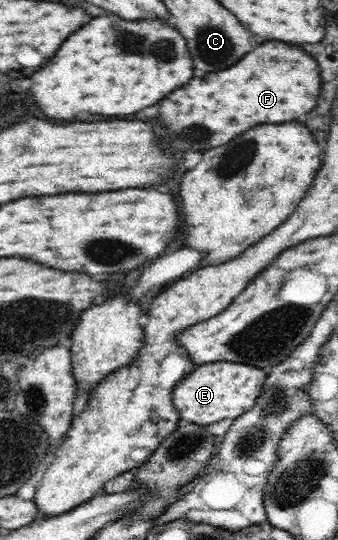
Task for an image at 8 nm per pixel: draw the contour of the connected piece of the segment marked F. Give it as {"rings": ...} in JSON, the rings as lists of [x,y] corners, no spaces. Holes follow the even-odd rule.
{"rings":[[[268,40],[248,52],[232,68],[212,72],[204,80],[192,78],[186,86],[166,96],[166,100],[160,102],[160,120],[166,138],[160,142],[162,148],[170,148],[170,154],[188,148],[204,152],[230,142],[256,124],[280,124],[310,112],[321,93],[320,68],[316,60],[298,46]],[[174,138],[190,140],[190,144],[174,148]]]}

